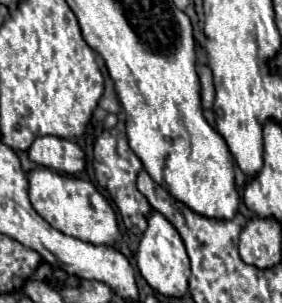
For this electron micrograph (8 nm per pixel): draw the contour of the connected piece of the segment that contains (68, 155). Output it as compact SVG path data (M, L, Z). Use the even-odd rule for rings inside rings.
M54 135L36 137L28 149L28 159L36 165L54 169L58 173L62 171L66 175L76 175L86 167L82 149L74 141Z

